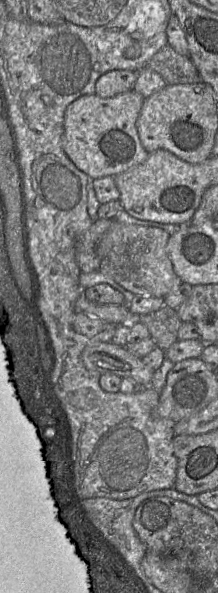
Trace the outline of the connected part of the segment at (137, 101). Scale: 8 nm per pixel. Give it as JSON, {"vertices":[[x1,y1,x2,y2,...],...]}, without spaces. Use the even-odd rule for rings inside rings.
{"vertices":[[134,90,113,97,85,95,70,103,64,115,63,149,72,163,91,180,116,176,143,163,150,153,143,147,137,119,144,98]]}

